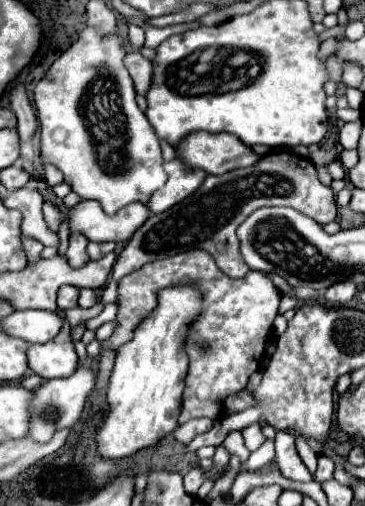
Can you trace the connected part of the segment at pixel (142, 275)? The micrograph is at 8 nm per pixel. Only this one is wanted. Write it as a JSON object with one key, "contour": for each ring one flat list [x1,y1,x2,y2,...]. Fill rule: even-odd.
{"contour":[[183,251,167,259,159,259,143,265,139,271,129,273,119,281,117,289,117,325,113,335,103,341,103,347,117,351,119,345,133,337,133,329,151,313,157,305,157,291,171,285,195,283,205,297,205,307,199,319,193,323,185,349,189,355,189,373,185,379,183,409,179,423,187,423,195,417,217,419,223,409,223,401,247,387,253,371,257,371,267,339,273,329,273,321,279,315,281,293,273,285,271,277,263,271,249,271,243,279,227,277,215,263,215,259,203,251]]}

